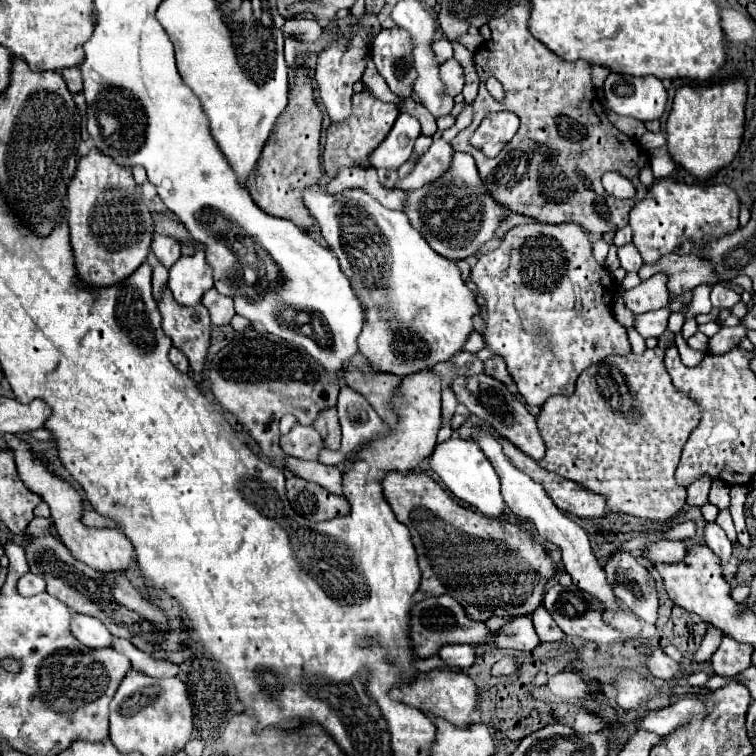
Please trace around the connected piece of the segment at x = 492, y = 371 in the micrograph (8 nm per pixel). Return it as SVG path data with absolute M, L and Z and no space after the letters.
M493 356L491 360L485 362L485 372L487 372L489 376L495 376L497 380L507 380L507 386L513 384L513 380L511 380L507 368L505 368L505 362L503 362L499 356Z

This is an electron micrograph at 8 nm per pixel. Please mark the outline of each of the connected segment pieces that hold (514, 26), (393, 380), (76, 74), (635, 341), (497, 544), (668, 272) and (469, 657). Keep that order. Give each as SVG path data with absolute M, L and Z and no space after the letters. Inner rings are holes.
M513 6L489 22L491 38L473 56L481 78L481 88L473 102L475 118L469 128L453 138L451 146L475 158L483 182L487 182L497 202L503 202L511 212L527 214L545 224L575 222L587 232L603 236L605 232L623 228L629 222L629 212L635 202L647 194L647 188L639 182L639 170L649 162L649 154L619 132L605 116L601 102L595 98L591 64L585 60L565 62L537 42L527 30L529 14L529 6ZM487 76L495 76L505 86L503 102L493 100L487 92ZM499 110L517 114L521 128L499 156L487 158L479 148L471 146L469 138L489 112ZM609 170L631 180L637 190L635 200L619 200L605 192L601 176Z
M355 354L351 362L347 362L347 366L341 370L341 376L353 390L361 392L369 400L369 404L383 418L383 422L387 422L389 426L397 424L397 416L389 408L389 402L395 388L401 382L401 376L373 374L367 362L361 358L361 354Z
M67 68L67 70L63 70L61 74L63 74L65 82L67 82L67 88L69 88L73 94L77 94L77 92L83 90L83 78L81 78L81 70L79 70L79 68Z
M627 328L627 334L629 334L629 342L631 342L631 346L633 346L633 352L641 354L641 352L645 350L645 340L643 340L643 336L641 336L635 328Z
M393 472L383 480L383 488L395 516L409 528L419 556L421 586L413 602L425 600L425 594L449 594L465 608L469 618L481 622L491 616L515 616L517 610L517 616L529 616L541 606L545 586L555 576L557 564L529 532L507 520L461 506L423 472Z
M665 254L655 264L643 264L639 268L639 278L647 280L653 274L667 276L667 288L671 294L685 296L699 284L717 284L713 266L699 254Z
M447 644L439 648L437 654L447 666L467 668L475 662L475 648L469 644Z

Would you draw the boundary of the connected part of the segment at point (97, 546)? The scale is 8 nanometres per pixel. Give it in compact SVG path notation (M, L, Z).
M3 436L3 440L7 442L9 450L15 454L15 462L17 462L17 470L19 470L19 478L23 480L23 484L41 496L43 502L47 502L47 506L51 508L51 520L53 526L61 538L61 542L65 544L65 548L81 562L85 562L87 566L101 570L101 572L115 572L115 570L127 570L131 558L133 558L133 544L125 538L125 534L117 528L89 528L81 522L81 514L83 514L83 500L79 496L79 492L65 482L61 476L53 474L45 464L43 464L43 456L33 452L29 448L29 444L25 440L21 440L19 436Z

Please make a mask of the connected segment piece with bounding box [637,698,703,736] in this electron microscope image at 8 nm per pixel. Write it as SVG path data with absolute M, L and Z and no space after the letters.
M681 698L661 710L651 710L647 716L637 720L637 726L643 730L649 730L653 734L665 736L671 734L677 726L687 722L685 718L691 718L693 714L699 714L703 710L703 702L695 698Z

